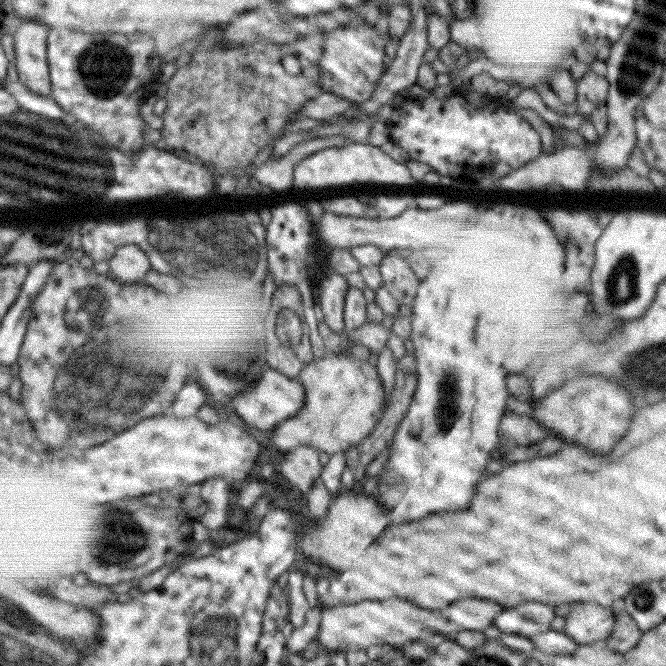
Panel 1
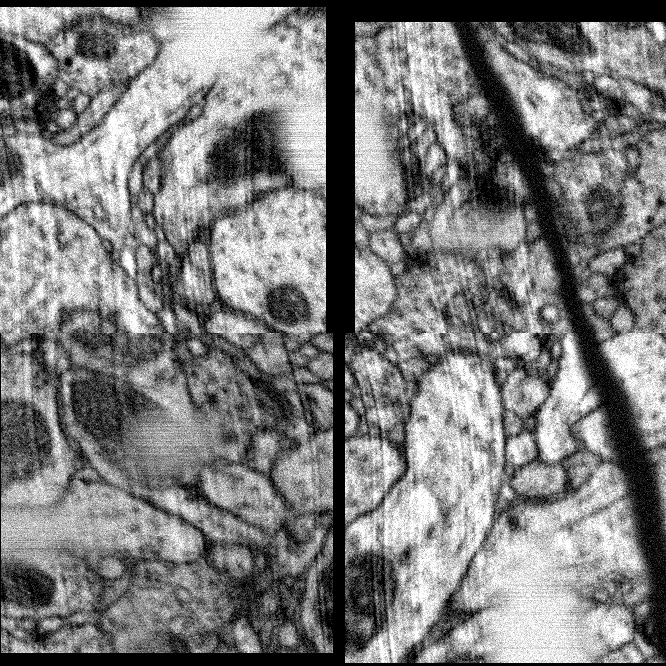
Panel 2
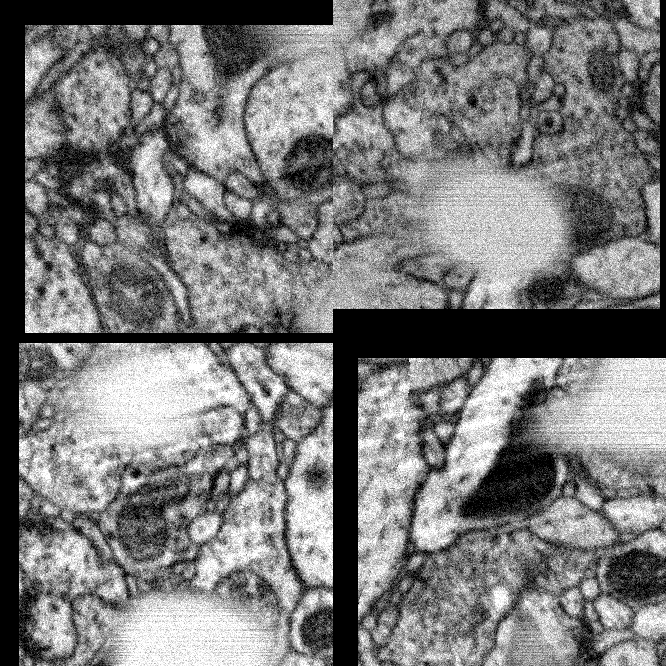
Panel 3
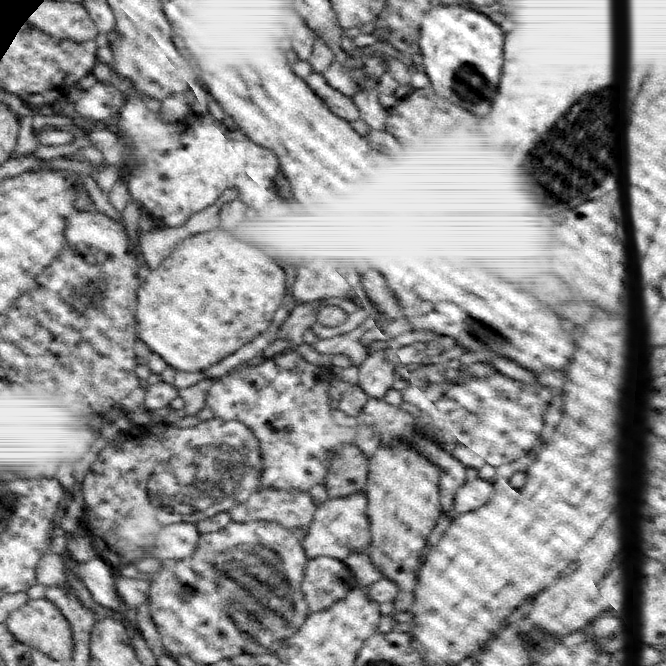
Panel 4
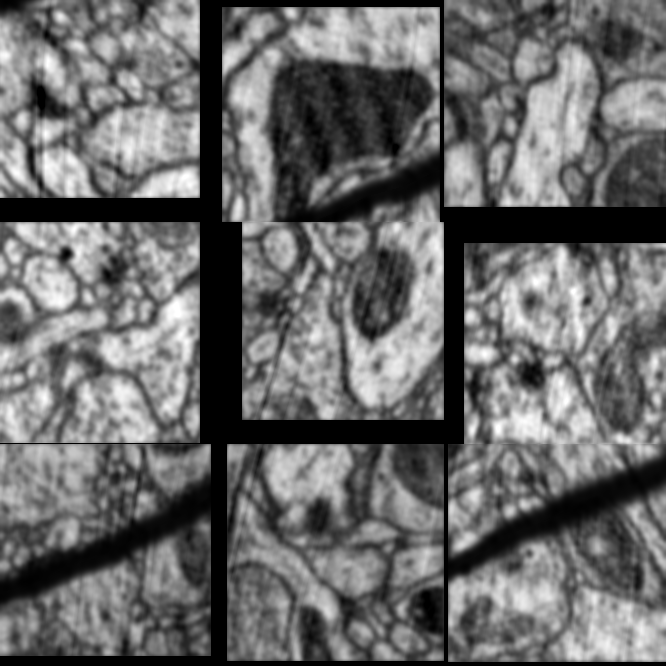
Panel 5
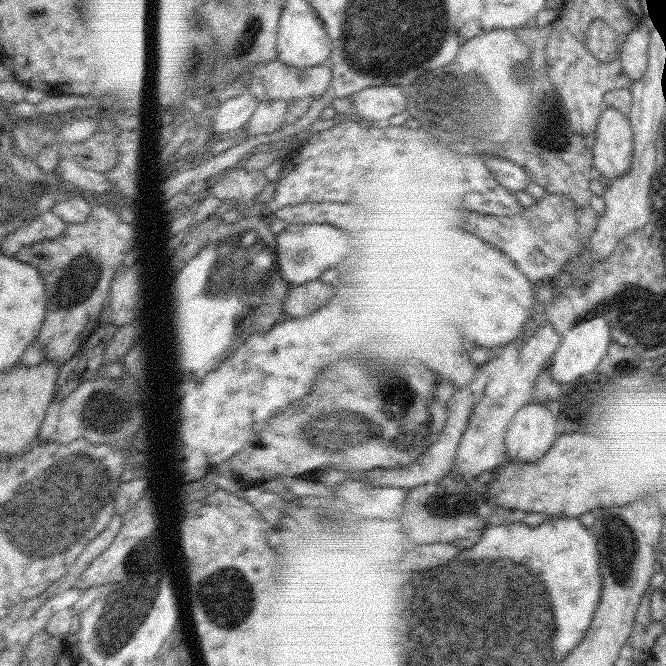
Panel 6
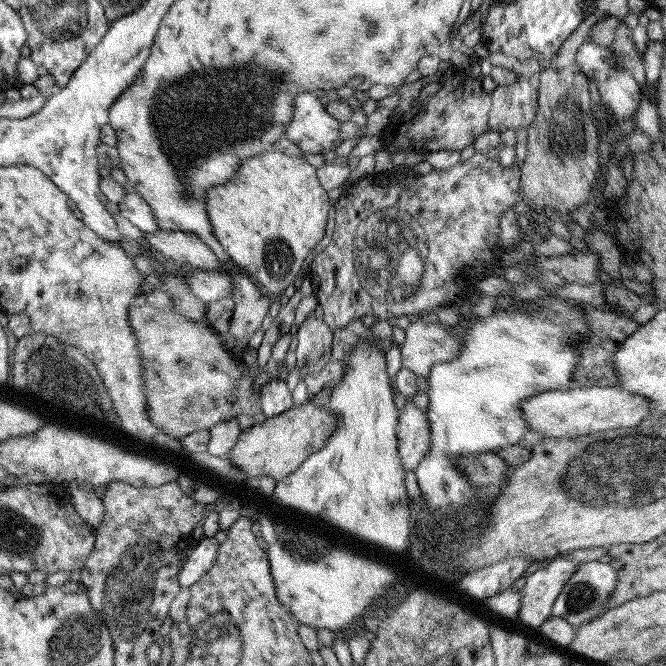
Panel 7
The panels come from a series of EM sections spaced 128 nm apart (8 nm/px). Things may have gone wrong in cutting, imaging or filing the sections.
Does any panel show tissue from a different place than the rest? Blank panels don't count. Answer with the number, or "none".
6

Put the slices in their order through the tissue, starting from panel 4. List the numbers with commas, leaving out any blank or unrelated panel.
4, 1, 2, 7, 5, 3

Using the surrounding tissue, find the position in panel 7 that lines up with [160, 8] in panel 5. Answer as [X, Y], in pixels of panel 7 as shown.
[324, 292]

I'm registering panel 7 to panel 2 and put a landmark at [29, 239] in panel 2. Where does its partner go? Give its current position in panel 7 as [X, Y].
[2, 203]

